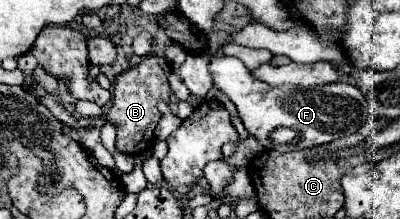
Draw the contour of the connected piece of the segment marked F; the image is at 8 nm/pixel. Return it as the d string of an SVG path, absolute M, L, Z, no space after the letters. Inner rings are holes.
M212 57L210 75L214 89L222 91L238 109L238 115L250 135L254 135L264 149L300 151L304 147L324 145L334 139L356 133L370 117L370 105L356 85L346 81L318 85L318 87L270 87L256 81L244 63L236 57Z

